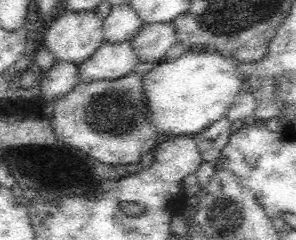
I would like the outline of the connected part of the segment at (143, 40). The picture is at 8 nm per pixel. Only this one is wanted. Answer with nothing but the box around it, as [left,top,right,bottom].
[130,23,177,63]

